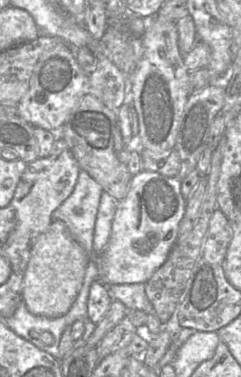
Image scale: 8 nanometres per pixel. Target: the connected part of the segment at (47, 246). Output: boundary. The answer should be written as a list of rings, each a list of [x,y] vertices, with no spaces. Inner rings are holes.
[[[62,220],[52,221],[31,249],[22,284],[22,300],[34,315],[47,318],[64,316],[72,307],[82,287],[90,262],[82,246],[73,238]]]

